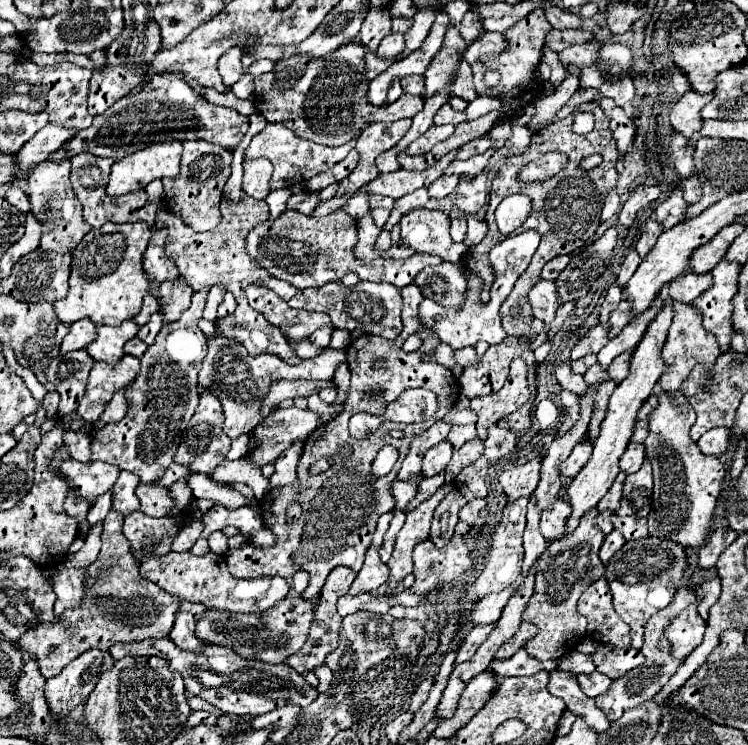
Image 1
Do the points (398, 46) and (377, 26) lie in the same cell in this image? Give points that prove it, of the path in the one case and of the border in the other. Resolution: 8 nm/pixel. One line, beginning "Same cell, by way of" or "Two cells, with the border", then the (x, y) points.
Two cells, with the border (375, 52), (375, 50), (380, 46), (382, 39), (384, 39), (384, 37), (387, 37), (388, 35), (391, 35), (391, 32)

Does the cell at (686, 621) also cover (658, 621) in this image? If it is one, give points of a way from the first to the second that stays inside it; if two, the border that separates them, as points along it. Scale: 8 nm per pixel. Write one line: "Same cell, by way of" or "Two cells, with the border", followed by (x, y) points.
Two cells, with the border (686, 660), (672, 657), (671, 645), (664, 635), (664, 629), (683, 610), (686, 610), (688, 605), (691, 605), (696, 600), (696, 596)

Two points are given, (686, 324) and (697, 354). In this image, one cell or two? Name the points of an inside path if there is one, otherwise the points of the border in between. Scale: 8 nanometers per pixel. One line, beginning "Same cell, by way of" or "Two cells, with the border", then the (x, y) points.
Same cell, by way of (691, 339)

